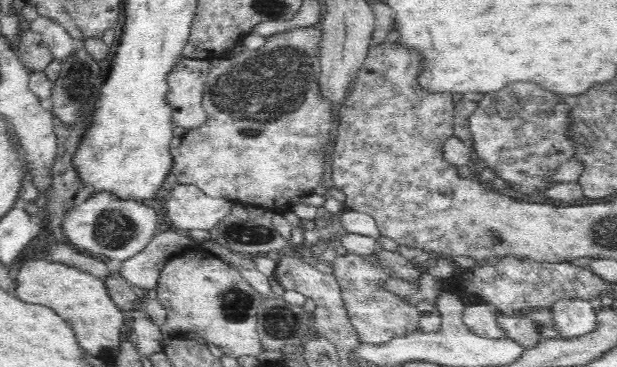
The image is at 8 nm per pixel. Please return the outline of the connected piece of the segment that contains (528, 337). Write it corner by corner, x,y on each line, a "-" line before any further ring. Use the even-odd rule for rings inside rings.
493,308
493,313
498,326
506,333
506,336
518,344
530,348
536,346
542,339
539,331
541,326
532,319
520,317
520,315
506,316
496,308

